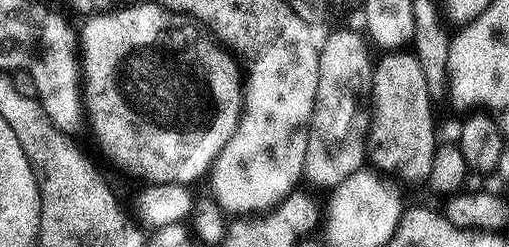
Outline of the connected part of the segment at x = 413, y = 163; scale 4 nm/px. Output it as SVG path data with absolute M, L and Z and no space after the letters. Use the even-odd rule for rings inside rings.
M385 52L380 56L373 67L368 161L374 171L385 176L394 174L401 182L428 183L439 137L433 131L435 102L427 92L423 68L419 68L419 60L411 52Z

